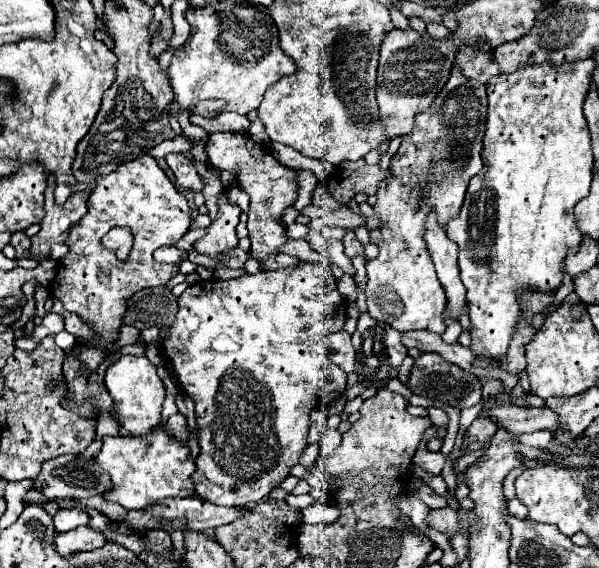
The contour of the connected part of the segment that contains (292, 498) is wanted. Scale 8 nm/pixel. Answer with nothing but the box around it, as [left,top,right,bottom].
[285,494,313,510]

